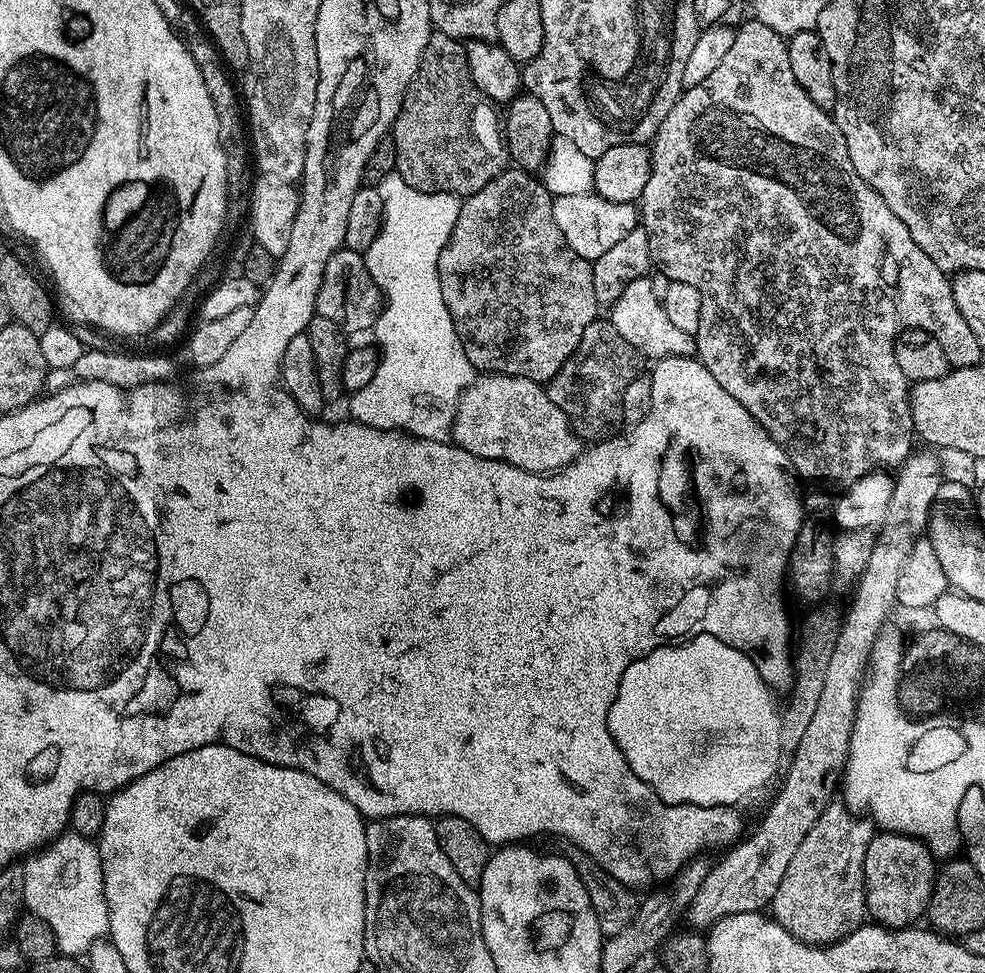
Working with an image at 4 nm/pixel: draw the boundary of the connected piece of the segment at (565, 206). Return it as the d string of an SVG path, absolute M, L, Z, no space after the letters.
M591 191L555 197L552 213L554 222L558 224L558 230L562 230L562 238L566 238L570 250L574 250L574 254L589 262L602 258L602 254L606 254L606 250L610 250L614 242L626 238L630 230L638 227L638 208L635 203L606 202Z

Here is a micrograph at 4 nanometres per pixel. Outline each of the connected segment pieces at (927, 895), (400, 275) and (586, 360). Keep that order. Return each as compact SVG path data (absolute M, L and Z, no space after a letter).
M877 831L873 835L870 846L866 846L866 862L864 863L864 893L868 916L875 923L884 925L885 928L899 930L915 925L916 920L925 915L928 903L932 897L932 889L936 887L937 861L933 854L921 840L913 836L903 836L900 832Z
M395 174L385 178L378 187L380 196L384 199L384 220L380 224L380 233L376 235L374 242L370 242L368 251L363 253L364 265L368 267L370 278L380 288L380 295L382 297L382 307L374 325L374 333L376 332L376 341L374 341L374 344L378 349L378 359L374 374L370 378L370 383L367 386L362 386L362 390L351 393L349 400L352 401L348 404L348 412L352 416L349 417L357 424L365 424L383 432L399 432L414 436L418 440L447 441L452 434L452 423L456 417L456 407L460 401L460 395L471 386L474 379L472 363L470 362L470 358L466 358L466 350L458 338L458 330L450 318L450 310L446 310L446 302L442 298L442 286L438 282L438 258L440 257L440 251L446 246L446 242L454 230L454 222L458 222L462 200L461 197L451 196L445 192L414 190L414 186L410 186L402 177Z
M594 319L590 322L590 326L586 326L586 331L582 334L582 342L578 342L572 357L562 366L562 370L558 370L558 374L554 374L552 380L547 381L546 391L550 402L554 402L554 406L558 406L562 414L566 414L566 418L572 423L572 431L580 437L581 441L607 440L609 436L617 435L625 423L622 394L625 393L626 386L642 372L640 363L642 363L640 353L634 346L630 346L630 342L626 342L626 338L622 338L622 334L618 334L615 326L607 319Z

